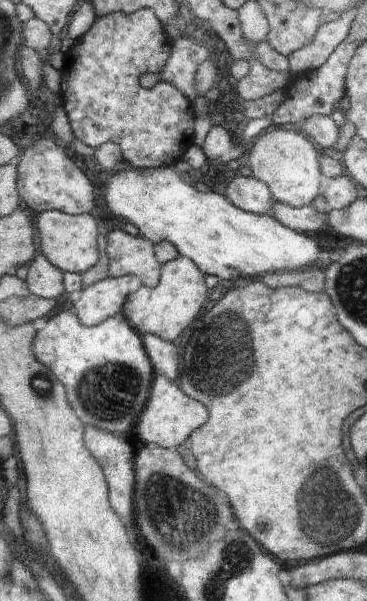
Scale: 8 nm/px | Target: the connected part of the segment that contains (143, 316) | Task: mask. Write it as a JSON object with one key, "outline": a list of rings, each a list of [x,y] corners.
{"outline":[[[184,256],[162,264],[160,286],[141,286],[125,303],[123,314],[142,335],[156,334],[160,339],[172,342],[200,313],[202,305],[208,299],[208,289],[204,285],[204,275],[200,268]]]}

